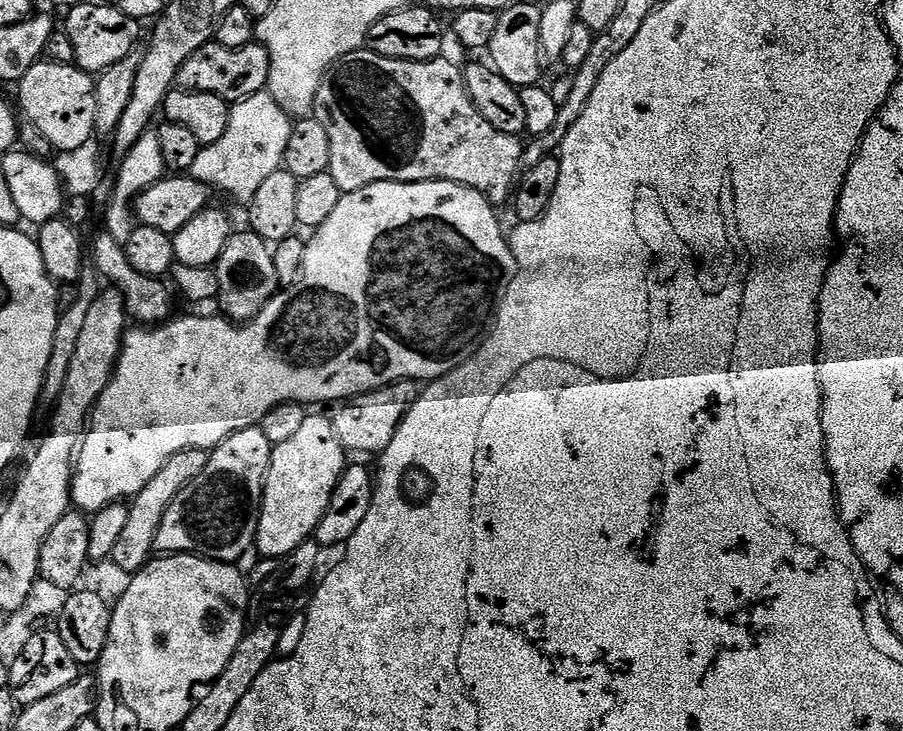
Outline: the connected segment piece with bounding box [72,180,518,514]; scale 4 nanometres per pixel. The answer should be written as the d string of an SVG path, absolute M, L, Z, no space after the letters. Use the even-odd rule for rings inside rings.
M374 182L362 190L341 195L334 214L330 214L330 218L326 218L326 222L322 222L322 226L311 233L312 241L309 239L305 243L300 275L296 277L295 283L277 291L252 321L239 324L219 315L177 315L165 320L163 324L136 326L125 331L124 340L120 343L120 356L116 359L116 368L92 410L84 438L80 442L80 450L76 453L72 469L72 504L84 514L95 514L109 508L111 504L131 501L132 497L138 494L138 490L142 490L142 486L146 486L146 482L150 482L150 478L154 478L154 474L158 474L158 470L162 470L162 466L166 466L166 462L174 454L191 448L214 449L235 432L257 427L261 418L279 404L294 402L313 406L312 404L328 404L331 400L347 402L363 396L366 392L377 392L387 384L396 384L400 380L438 380L447 372L453 372L458 366L462 366L484 343L486 333L493 327L496 314L500 311L500 302L510 282L516 277L517 253L506 232L500 229L496 212L497 209L486 197L478 194L478 190L454 182Z

